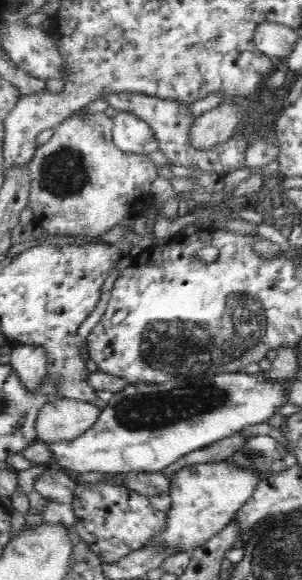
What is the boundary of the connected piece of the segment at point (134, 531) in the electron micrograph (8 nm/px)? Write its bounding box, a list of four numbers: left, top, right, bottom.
[73,482,166,563]

